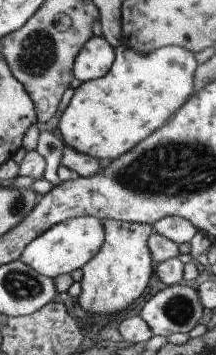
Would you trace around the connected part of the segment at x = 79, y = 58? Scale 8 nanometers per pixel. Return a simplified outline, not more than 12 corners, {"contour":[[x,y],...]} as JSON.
{"contour":[[100,36],[81,47],[72,64],[79,82],[104,77],[114,49]]}

